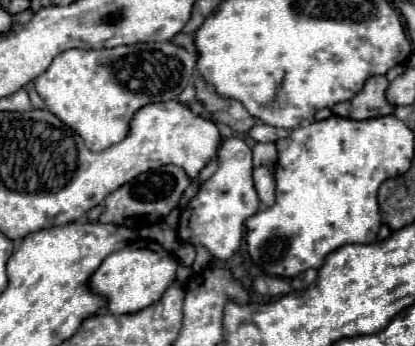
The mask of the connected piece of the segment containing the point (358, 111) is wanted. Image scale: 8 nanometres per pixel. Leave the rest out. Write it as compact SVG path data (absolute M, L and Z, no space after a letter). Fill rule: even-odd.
M384 75L370 77L370 81L366 81L364 89L352 101L334 105L332 113L346 119L372 119L372 117L390 115L394 109L384 97L386 87L388 87L388 79Z

